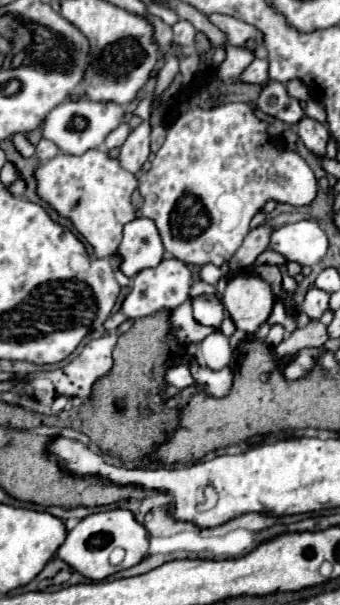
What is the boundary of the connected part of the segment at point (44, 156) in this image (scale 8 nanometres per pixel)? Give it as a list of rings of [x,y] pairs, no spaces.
[[[41,140],[41,142],[37,144],[37,152],[35,152],[35,156],[37,156],[41,162],[47,162],[47,160],[55,158],[57,154],[59,154],[59,148],[57,148],[53,142],[49,142],[49,140]]]

